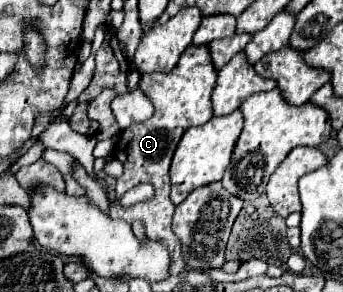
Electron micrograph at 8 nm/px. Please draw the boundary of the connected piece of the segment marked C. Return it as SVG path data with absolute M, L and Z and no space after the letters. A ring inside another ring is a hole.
M189 46L185 54L181 54L177 66L169 74L143 74L141 76L141 90L149 96L149 100L155 106L155 114L143 124L133 124L127 130L121 132L119 142L115 146L113 156L123 162L125 172L121 178L117 178L115 186L115 200L121 198L127 190L141 182L149 182L155 186L155 200L153 202L141 202L133 206L119 206L115 200L111 202L109 216L113 220L125 220L133 224L135 220L141 220L145 224L145 234L153 242L165 242L169 250L169 258L173 258L169 272L171 276L181 274L183 270L183 258L181 258L181 244L177 236L171 232L171 216L175 210L175 204L169 200L169 164L171 156L177 148L177 142L181 134L191 126L201 126L213 118L213 106L211 106L211 94L215 90L217 82L217 68L213 66L209 58L207 46Z

